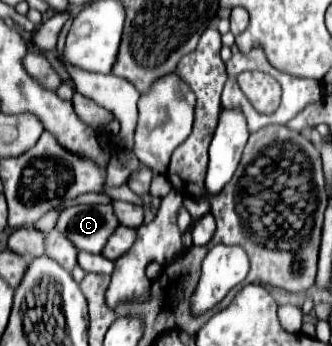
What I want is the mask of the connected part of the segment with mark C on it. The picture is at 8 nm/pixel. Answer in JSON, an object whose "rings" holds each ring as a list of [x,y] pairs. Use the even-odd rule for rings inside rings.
{"rings":[[[76,205],[60,211],[56,229],[64,233],[78,251],[102,253],[106,239],[118,227],[110,205]]]}

